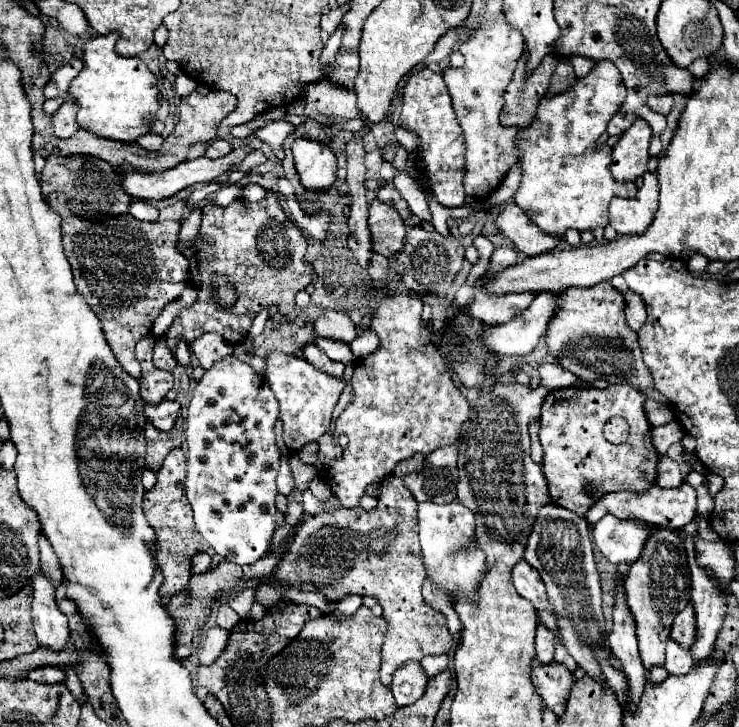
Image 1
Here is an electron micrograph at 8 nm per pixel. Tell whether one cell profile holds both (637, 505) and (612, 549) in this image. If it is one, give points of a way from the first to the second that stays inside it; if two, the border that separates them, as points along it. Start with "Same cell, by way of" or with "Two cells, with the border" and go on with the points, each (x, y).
Two cells, with the border (591, 526), (597, 524), (603, 516), (612, 514), (621, 520), (641, 519), (648, 523), (656, 524), (658, 527)

